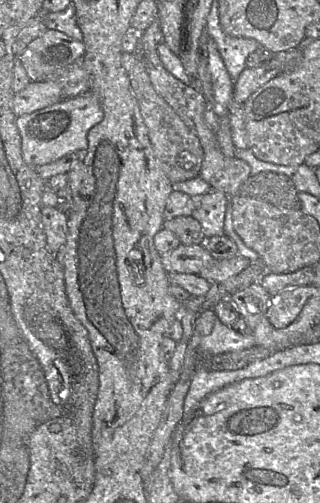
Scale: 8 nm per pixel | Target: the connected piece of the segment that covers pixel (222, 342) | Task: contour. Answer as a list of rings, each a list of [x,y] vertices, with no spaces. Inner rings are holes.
[[[218,317],[211,333],[207,336],[202,336],[200,340],[201,352],[210,354],[241,351],[255,345],[255,338],[250,331],[239,333],[233,330],[232,327],[223,324]]]

